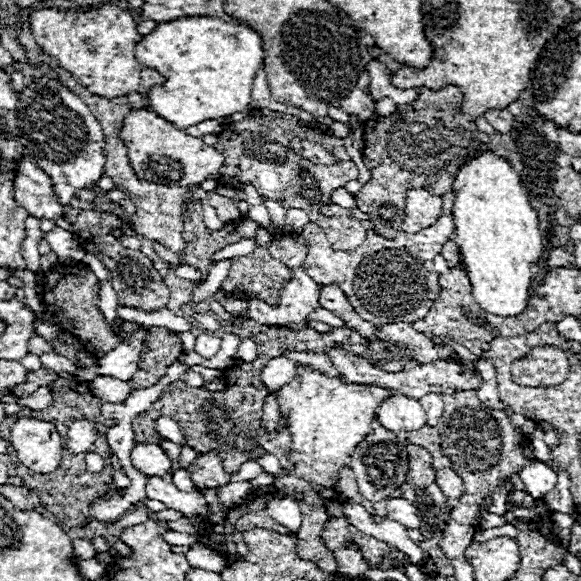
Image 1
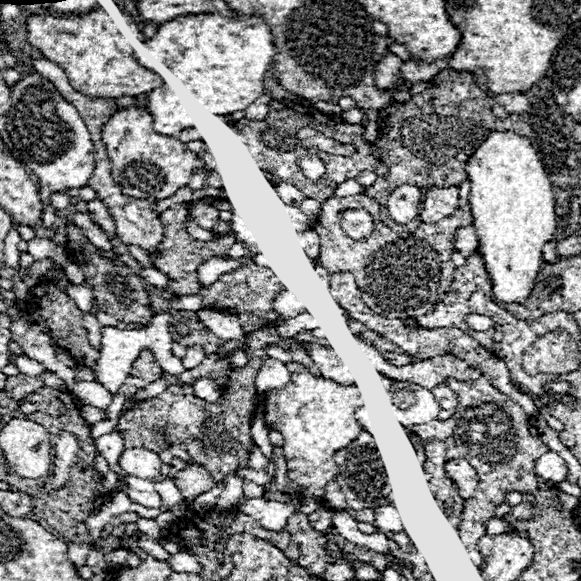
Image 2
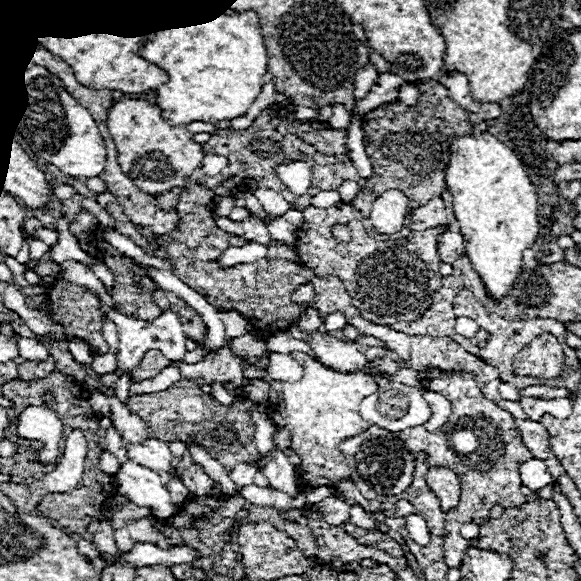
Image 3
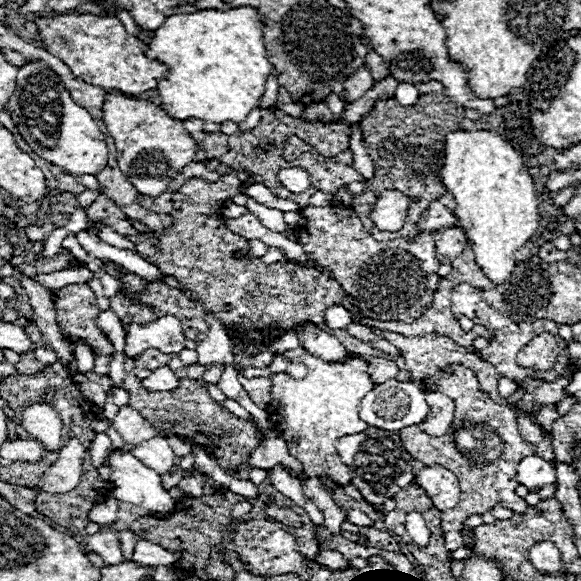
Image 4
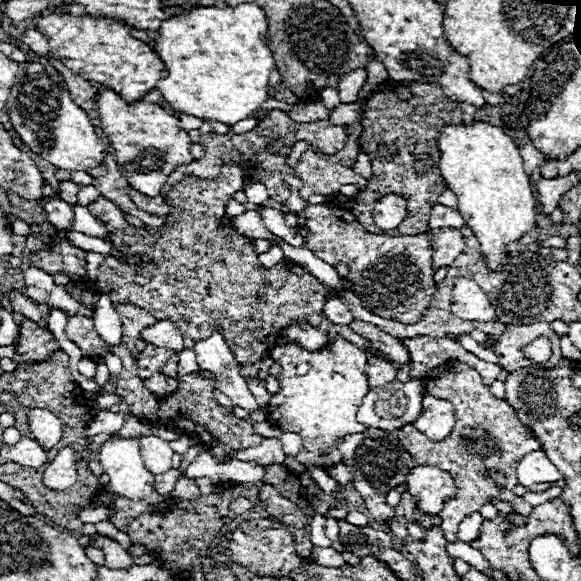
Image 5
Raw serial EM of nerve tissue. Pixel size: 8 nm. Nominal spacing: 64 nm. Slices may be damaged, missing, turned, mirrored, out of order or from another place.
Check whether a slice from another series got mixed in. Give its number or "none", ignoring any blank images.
none

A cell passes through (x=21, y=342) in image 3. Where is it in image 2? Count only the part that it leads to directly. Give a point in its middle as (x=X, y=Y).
(x=29, y=367)

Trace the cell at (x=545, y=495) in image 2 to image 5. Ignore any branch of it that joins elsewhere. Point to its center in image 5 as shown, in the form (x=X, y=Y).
(x=506, y=546)

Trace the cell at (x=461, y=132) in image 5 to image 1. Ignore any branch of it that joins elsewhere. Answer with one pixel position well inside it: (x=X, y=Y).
(x=497, y=233)

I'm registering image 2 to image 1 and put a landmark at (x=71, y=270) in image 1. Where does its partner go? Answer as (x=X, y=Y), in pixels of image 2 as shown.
(x=55, y=280)

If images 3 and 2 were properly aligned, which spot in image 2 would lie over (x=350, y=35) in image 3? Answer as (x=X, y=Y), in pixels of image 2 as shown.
(x=365, y=26)

